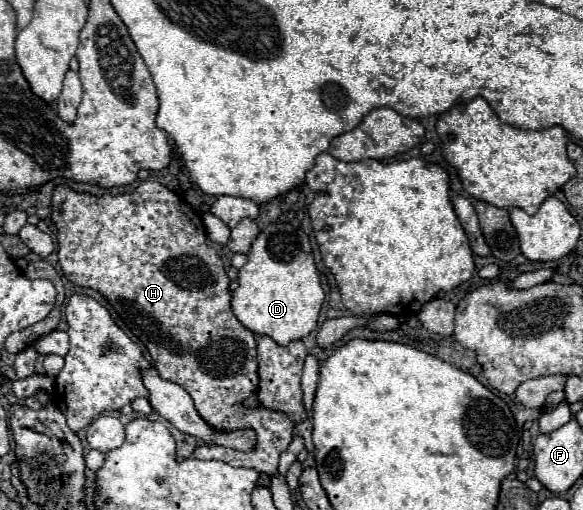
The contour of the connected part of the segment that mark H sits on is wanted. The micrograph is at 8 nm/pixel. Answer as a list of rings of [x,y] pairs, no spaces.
[[[151,180],[141,182],[133,192],[115,196],[93,196],[87,192],[75,192],[69,186],[57,186],[51,196],[51,206],[51,218],[59,240],[59,264],[67,280],[77,286],[99,290],[113,304],[133,334],[147,346],[157,374],[163,380],[183,386],[195,400],[195,408],[203,420],[219,430],[253,428],[257,432],[257,446],[253,452],[205,444],[197,448],[193,456],[201,460],[223,460],[231,466],[255,468],[257,472],[275,476],[279,456],[291,444],[293,422],[283,412],[243,404],[243,400],[247,400],[259,386],[257,342],[253,332],[245,328],[231,310],[229,276],[225,274],[215,248],[205,244],[207,236],[201,216],[175,192]]]

